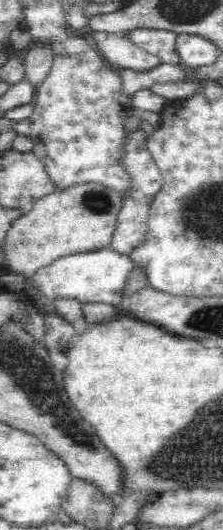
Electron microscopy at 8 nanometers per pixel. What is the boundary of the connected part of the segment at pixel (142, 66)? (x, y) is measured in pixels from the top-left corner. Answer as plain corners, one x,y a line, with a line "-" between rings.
92,32
95,47
107,64
117,65
134,72
148,72
162,65
160,57
146,54
124,35

